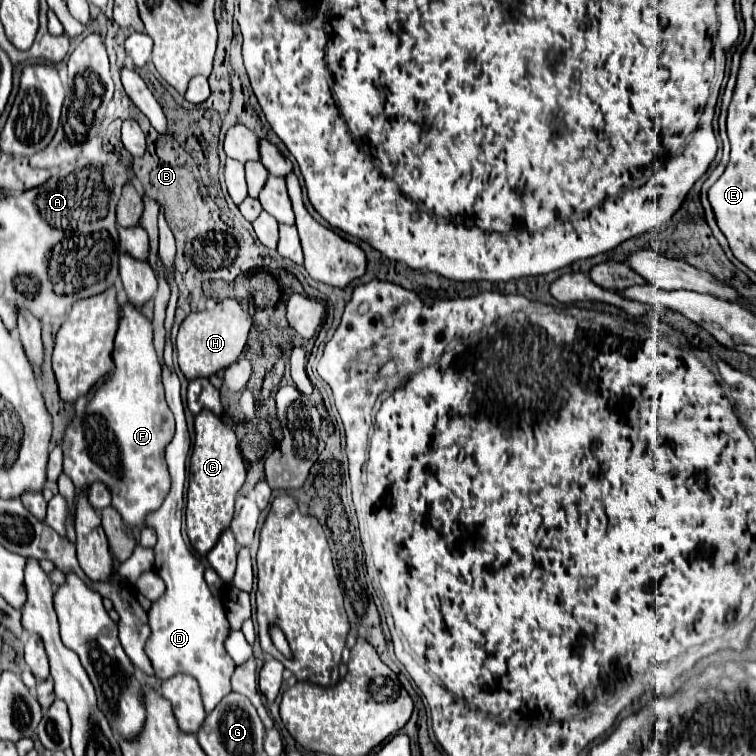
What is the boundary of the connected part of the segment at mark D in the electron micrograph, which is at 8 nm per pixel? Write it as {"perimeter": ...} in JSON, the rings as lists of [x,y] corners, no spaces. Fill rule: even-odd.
{"perimeter":[[[163,368],[163,384],[165,384],[165,400],[175,416],[175,436],[165,448],[165,460],[171,474],[171,490],[165,496],[163,504],[147,514],[145,526],[153,528],[157,534],[155,544],[155,570],[163,578],[167,590],[165,594],[153,602],[149,610],[149,626],[151,626],[151,638],[147,640],[145,652],[155,668],[155,676],[161,680],[171,678],[177,672],[191,674],[201,688],[203,706],[209,714],[229,692],[231,684],[229,678],[235,670],[235,662],[227,654],[223,640],[229,632],[229,622],[225,618],[225,610],[219,598],[215,598],[203,578],[203,564],[193,556],[193,552],[187,548],[183,536],[181,536],[181,508],[183,508],[183,486],[185,486],[185,462],[191,446],[189,430],[185,424],[185,412],[183,402],[179,396],[179,378],[171,374],[167,368]]]}

